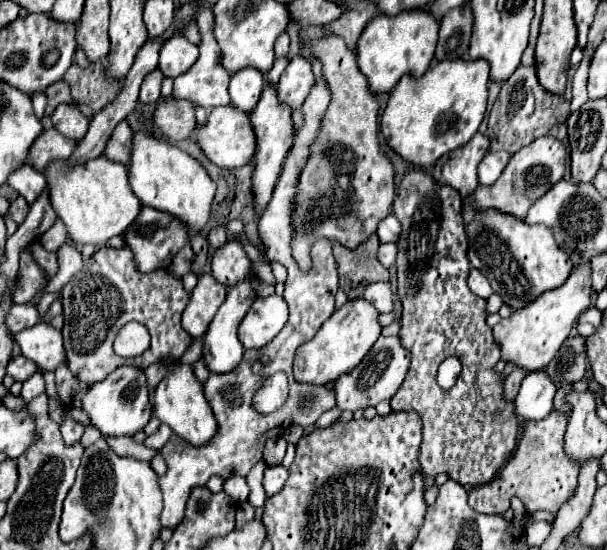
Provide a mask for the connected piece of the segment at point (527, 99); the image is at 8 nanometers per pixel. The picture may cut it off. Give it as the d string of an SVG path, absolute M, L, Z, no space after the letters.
M520 65L520 69L516 69L516 73L508 81L504 81L498 101L490 111L486 131L486 135L490 137L490 151L516 153L520 147L530 145L536 137L548 135L550 127L566 121L568 115L570 115L570 101L564 99L564 95L546 91L538 81L536 67Z

